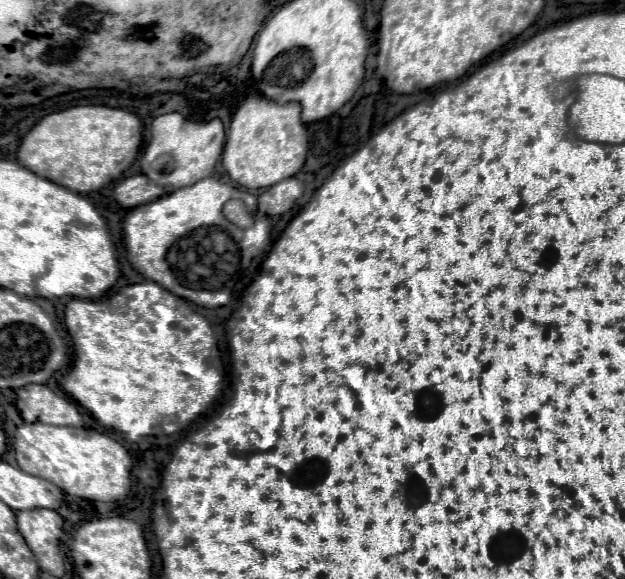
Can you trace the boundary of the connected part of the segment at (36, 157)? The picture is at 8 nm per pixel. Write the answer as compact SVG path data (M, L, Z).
M105 105L72 106L36 122L18 148L18 162L42 178L88 194L120 178L134 162L140 142L142 122L136 114Z

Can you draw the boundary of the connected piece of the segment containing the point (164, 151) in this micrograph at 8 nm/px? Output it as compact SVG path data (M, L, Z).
M162 114L152 122L152 140L140 160L142 174L160 186L184 188L212 174L224 146L224 126L218 118L210 122L194 122L182 114Z

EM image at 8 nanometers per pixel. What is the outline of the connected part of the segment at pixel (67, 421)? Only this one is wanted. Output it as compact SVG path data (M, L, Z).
M28 384L16 390L16 408L26 422L54 426L82 426L82 416L74 400L60 398L44 384Z

